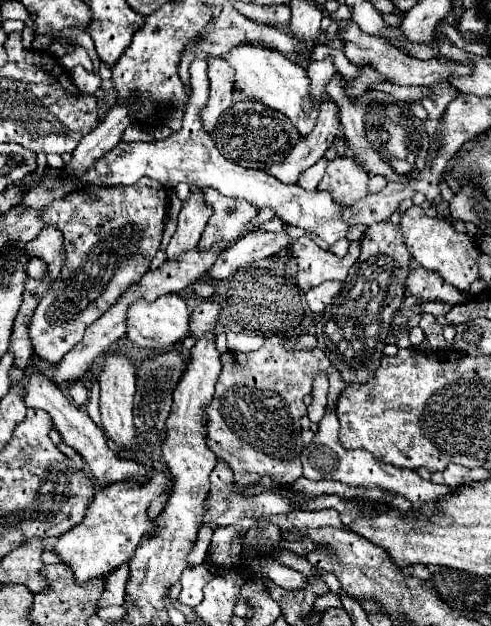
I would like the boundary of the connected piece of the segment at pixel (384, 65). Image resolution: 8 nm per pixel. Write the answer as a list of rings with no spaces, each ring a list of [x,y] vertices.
[[[339,21],[339,27],[345,27],[345,55],[349,57],[349,61],[355,67],[373,67],[377,69],[379,75],[383,75],[385,79],[397,83],[397,85],[433,85],[439,81],[445,81],[449,75],[469,75],[469,67],[459,65],[459,63],[445,63],[441,59],[429,59],[429,61],[419,61],[419,59],[409,59],[409,55],[401,55],[399,49],[395,49],[389,43],[383,43],[381,37],[373,37],[373,35],[365,35],[363,31],[359,31],[351,21]]]

